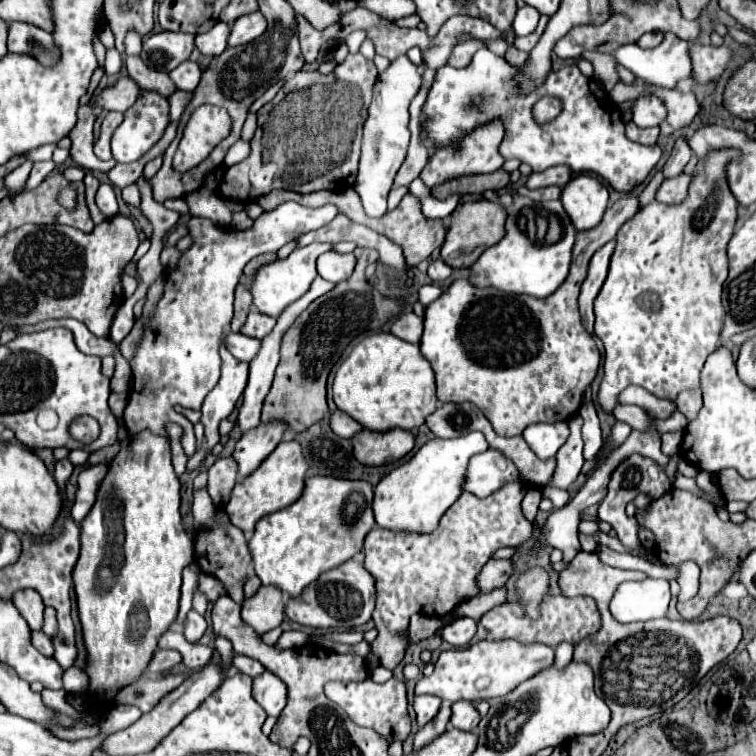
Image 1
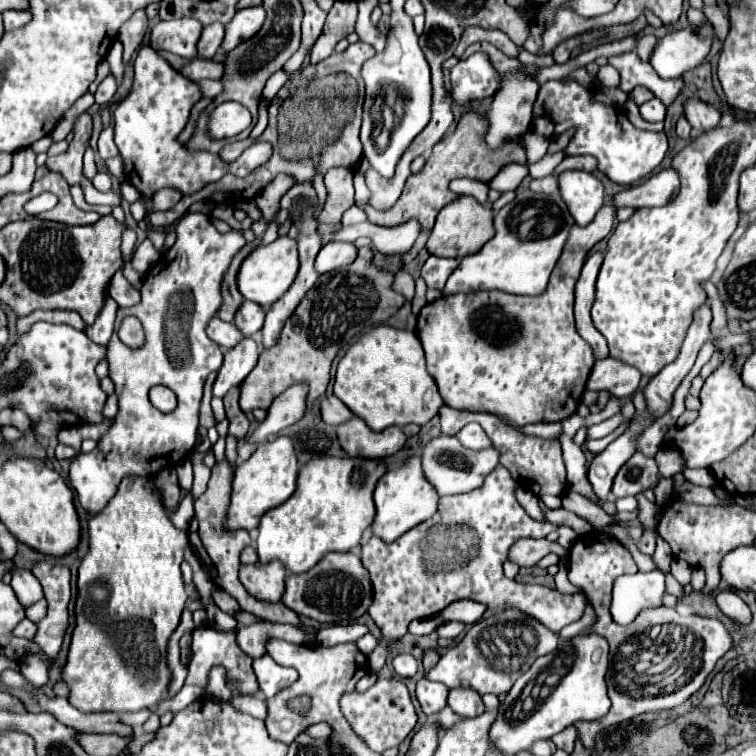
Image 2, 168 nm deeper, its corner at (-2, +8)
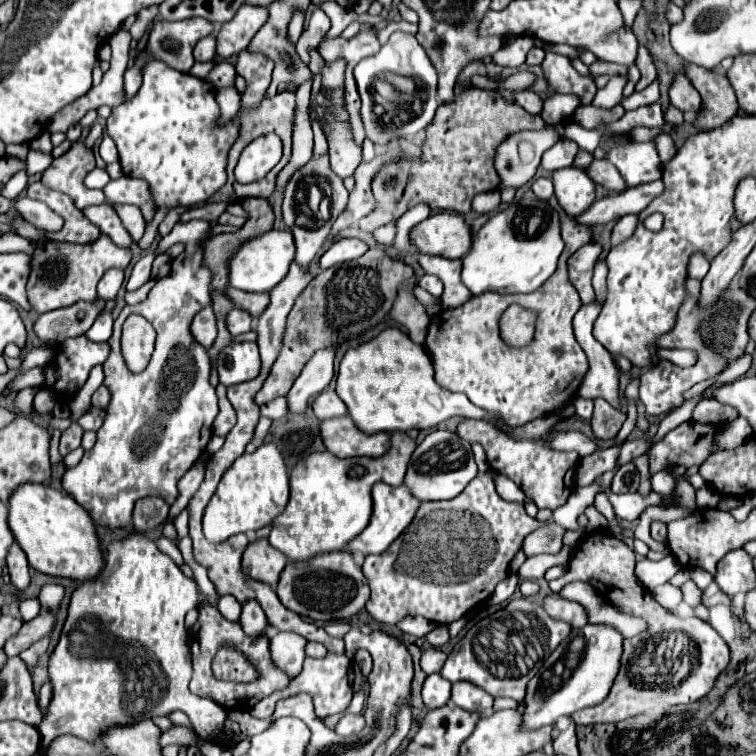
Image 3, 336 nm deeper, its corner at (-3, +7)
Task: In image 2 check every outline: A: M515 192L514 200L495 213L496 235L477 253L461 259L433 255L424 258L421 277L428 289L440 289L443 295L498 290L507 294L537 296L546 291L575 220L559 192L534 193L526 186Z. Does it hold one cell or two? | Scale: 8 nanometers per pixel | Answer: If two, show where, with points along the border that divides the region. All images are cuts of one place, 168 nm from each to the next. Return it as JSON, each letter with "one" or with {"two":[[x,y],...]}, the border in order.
{"A":{"two":[[459,259],[457,266],[444,282],[443,290]]}}

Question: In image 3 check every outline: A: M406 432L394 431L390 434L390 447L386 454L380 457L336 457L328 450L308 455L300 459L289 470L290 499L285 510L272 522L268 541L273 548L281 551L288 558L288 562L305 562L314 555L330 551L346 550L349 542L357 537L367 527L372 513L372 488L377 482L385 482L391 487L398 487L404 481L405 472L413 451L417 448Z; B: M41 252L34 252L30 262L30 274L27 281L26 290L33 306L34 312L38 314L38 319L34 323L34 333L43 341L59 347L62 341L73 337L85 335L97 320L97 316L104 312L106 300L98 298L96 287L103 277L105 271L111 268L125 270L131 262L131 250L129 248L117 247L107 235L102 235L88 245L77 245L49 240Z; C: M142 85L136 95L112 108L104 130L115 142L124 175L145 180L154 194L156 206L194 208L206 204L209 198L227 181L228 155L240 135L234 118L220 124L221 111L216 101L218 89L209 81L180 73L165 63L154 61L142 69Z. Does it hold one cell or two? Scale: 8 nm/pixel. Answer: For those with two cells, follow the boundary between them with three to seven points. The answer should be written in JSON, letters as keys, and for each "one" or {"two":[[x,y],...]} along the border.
{"A":"one","B":{"two":[[98,298],[91,301],[77,301],[69,306],[54,308],[38,314]]},"C":"one"}

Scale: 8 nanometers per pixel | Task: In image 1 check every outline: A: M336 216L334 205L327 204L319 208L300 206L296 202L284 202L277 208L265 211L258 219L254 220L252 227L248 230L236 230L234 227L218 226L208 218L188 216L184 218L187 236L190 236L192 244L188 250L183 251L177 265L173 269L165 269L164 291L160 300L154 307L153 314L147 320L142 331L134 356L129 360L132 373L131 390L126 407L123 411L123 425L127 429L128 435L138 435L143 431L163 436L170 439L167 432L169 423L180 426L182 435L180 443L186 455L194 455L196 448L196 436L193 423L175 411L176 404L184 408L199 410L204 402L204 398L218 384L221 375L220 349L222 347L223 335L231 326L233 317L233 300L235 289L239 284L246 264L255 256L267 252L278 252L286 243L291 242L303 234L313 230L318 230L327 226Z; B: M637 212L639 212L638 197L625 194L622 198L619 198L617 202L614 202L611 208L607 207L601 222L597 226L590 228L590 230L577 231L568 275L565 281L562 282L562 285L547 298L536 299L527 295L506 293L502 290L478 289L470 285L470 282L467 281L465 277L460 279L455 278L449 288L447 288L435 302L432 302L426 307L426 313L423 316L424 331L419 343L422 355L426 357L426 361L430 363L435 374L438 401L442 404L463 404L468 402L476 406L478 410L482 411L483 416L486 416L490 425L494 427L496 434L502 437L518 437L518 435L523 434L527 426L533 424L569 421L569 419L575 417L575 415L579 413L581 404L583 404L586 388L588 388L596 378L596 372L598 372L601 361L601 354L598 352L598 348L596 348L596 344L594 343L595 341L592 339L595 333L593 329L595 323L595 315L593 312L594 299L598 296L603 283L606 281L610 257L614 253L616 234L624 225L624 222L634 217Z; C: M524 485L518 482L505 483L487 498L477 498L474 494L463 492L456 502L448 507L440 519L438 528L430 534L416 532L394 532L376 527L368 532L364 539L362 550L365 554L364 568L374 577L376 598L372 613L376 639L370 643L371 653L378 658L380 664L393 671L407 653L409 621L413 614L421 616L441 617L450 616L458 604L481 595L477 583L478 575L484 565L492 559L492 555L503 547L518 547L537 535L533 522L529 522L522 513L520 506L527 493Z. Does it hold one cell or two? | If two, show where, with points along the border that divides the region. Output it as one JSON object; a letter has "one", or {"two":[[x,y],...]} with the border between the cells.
{"A":"one","B":{"two":[[614,240],[604,243],[591,256],[578,292],[577,305],[581,324],[591,337]]},"C":"one"}

